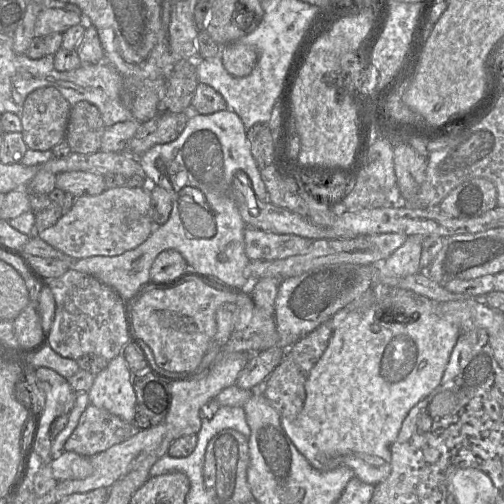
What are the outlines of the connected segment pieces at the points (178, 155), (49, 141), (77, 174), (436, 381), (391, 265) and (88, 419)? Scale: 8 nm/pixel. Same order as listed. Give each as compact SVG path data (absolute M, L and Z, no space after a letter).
M231 109L207 115L190 113L185 129L177 139L153 146L138 160L149 186L159 186L169 192L172 199L169 219L162 225L155 225L150 236L136 248L118 256L91 256L75 260L72 268L89 274L113 288L124 300L126 312L135 303L136 298L133 297L140 288L150 282L150 268L156 257L168 249L176 250L184 257L190 268L188 272L197 271L232 285L250 285L251 281L245 277L245 268L250 262L245 253L244 242L244 231L247 226L231 198L231 184L235 174L238 171L247 174L257 198L262 202L269 202L269 196L261 177L261 170L251 153L247 130L238 114Z
M54 87L31 92L21 114L22 137L31 150L52 150L65 140L72 106Z
M68 171L57 175L56 188L79 197L99 195L107 189L107 186L103 175L85 171Z
M373 283L369 290L346 306L346 315L333 329L326 350L309 373L305 383L306 399L302 411L295 418L281 417L281 424L286 434L315 469L326 472L346 466L353 470L354 476L359 480L374 486L389 476L391 472L391 446L399 434L402 422L410 409L440 384L450 354L460 334L458 326L434 313L434 303L438 302L410 290Z
M421 235L408 236L405 243L384 260L385 267L397 276L420 272L422 239Z
M89 404L77 427L67 439L64 450L92 457L122 443L141 431L106 409Z

